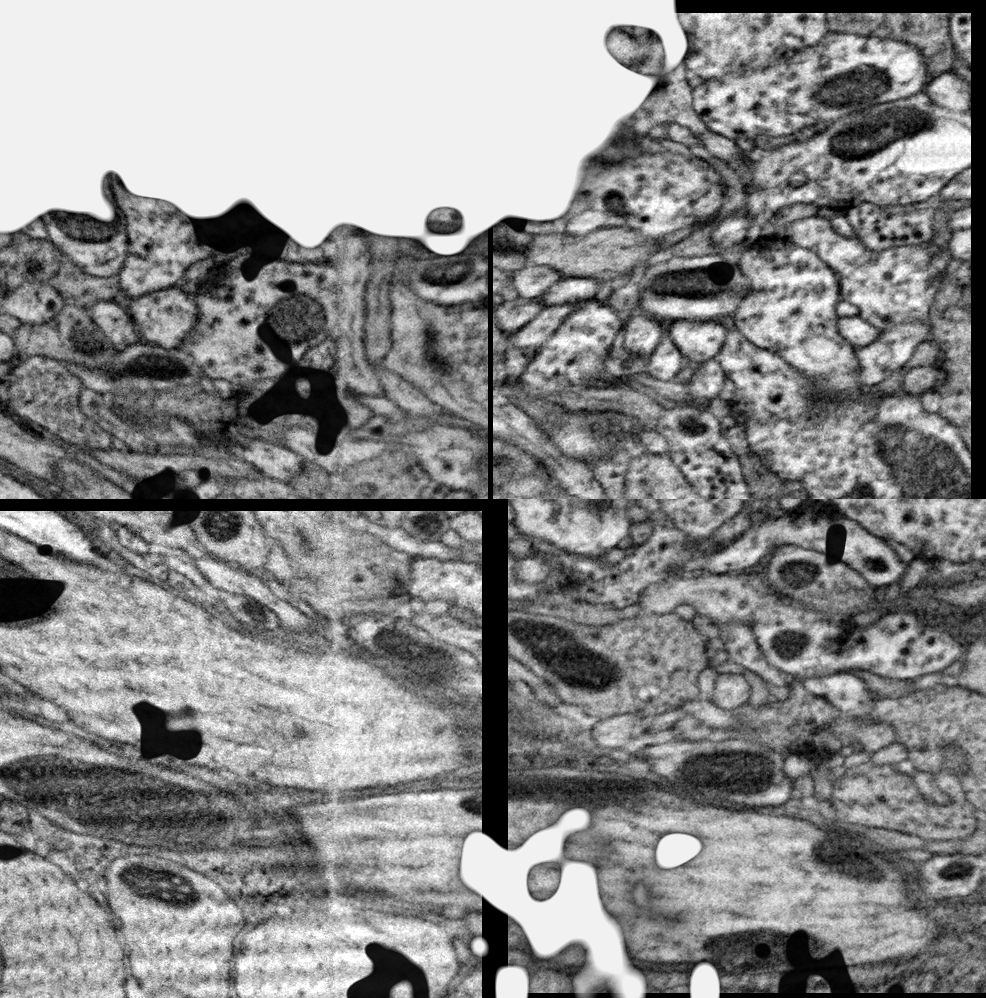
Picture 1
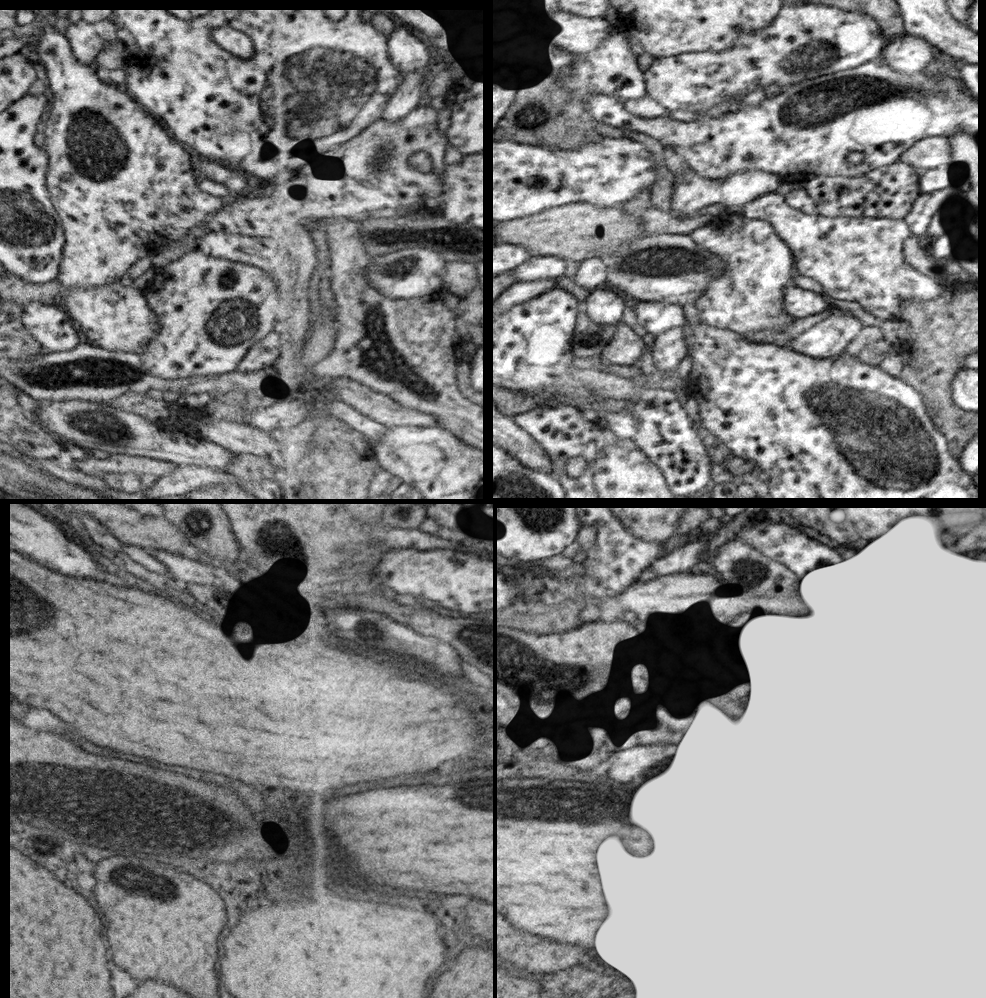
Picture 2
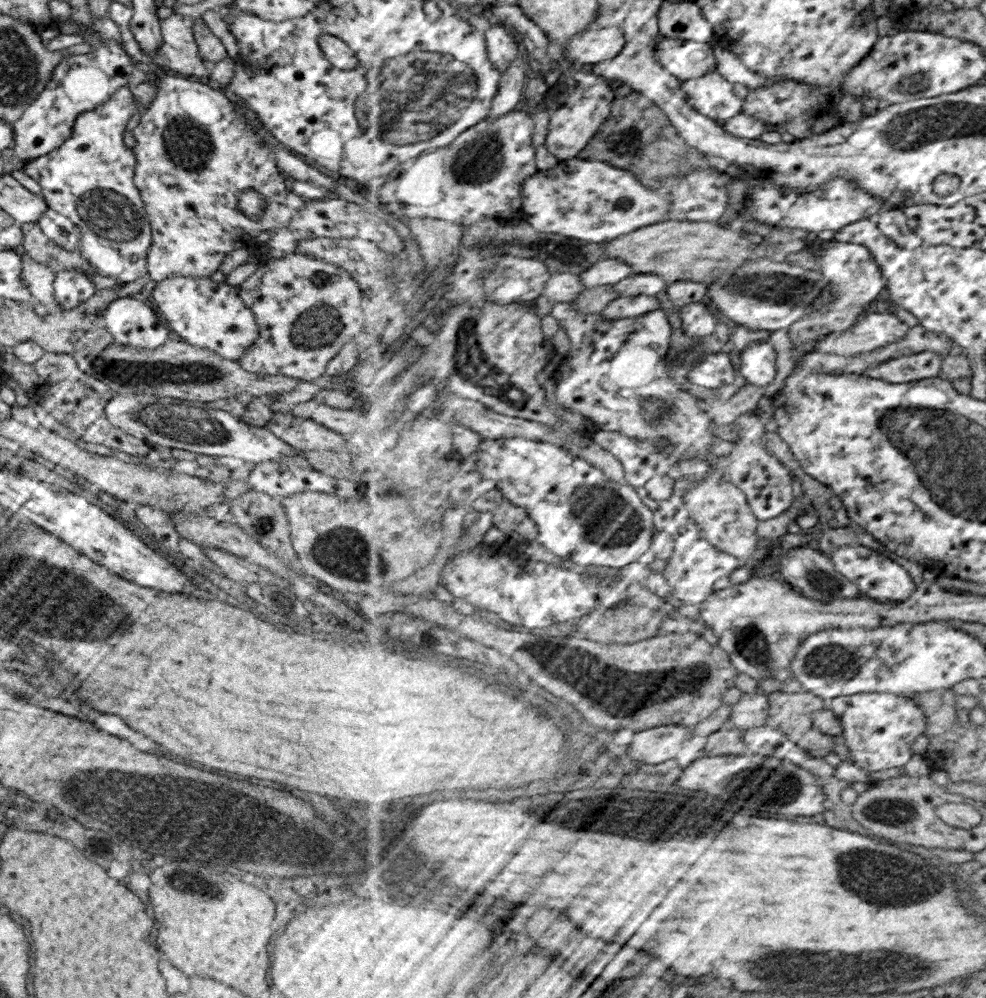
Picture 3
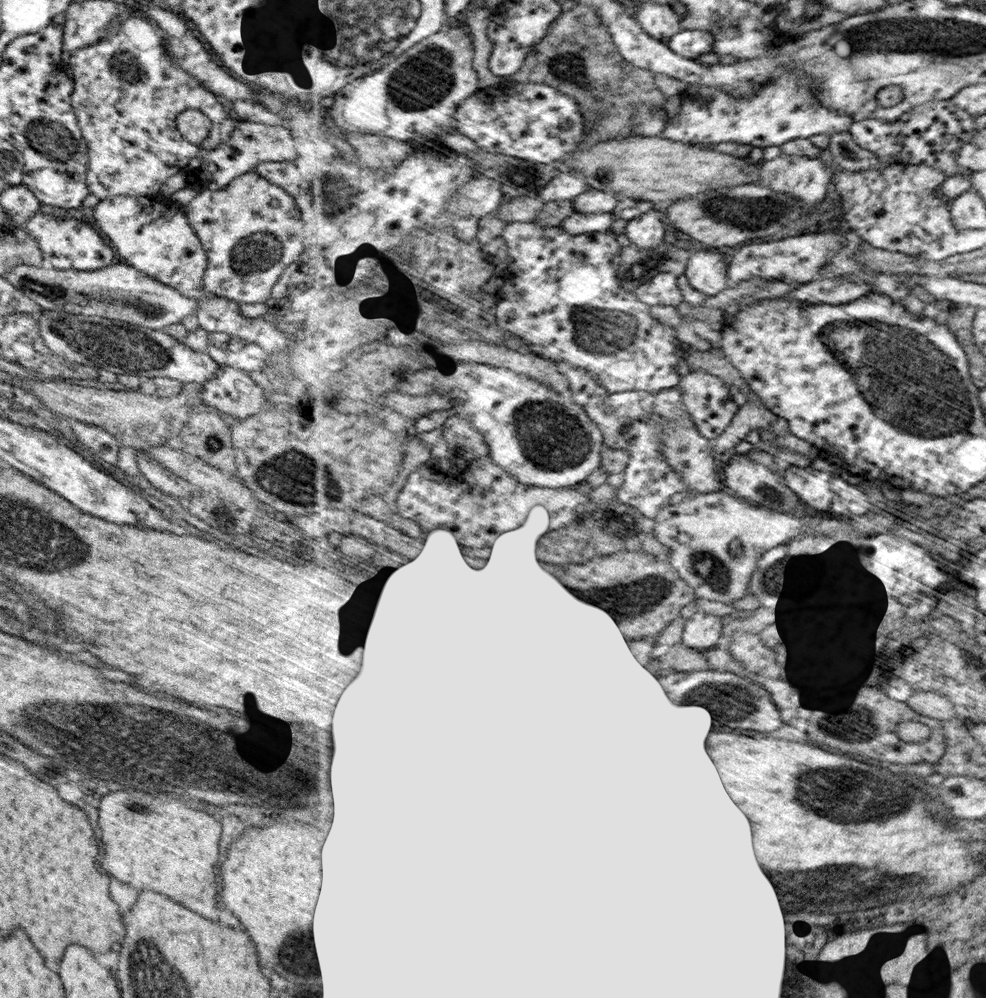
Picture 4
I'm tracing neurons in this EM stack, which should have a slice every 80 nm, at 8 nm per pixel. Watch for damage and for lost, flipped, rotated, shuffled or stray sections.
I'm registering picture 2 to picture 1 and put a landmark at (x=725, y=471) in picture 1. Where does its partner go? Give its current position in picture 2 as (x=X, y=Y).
(x=683, y=448)

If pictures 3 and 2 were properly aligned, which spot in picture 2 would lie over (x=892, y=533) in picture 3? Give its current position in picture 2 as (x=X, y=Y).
(x=821, y=516)

